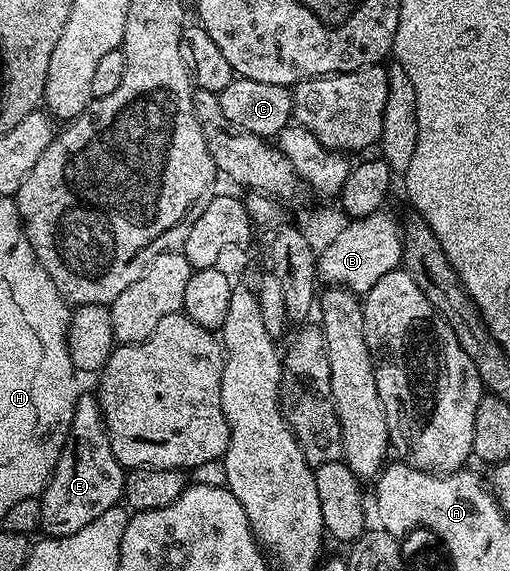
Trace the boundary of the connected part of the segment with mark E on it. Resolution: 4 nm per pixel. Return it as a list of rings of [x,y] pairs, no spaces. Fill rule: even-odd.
[[[80,393],[67,444],[39,498],[42,533],[48,538],[64,538],[85,528],[89,520],[97,520],[101,512],[109,512],[109,508],[120,505],[124,477],[125,467],[119,463],[117,456],[113,456],[113,448],[109,444],[98,397],[94,393]]]

